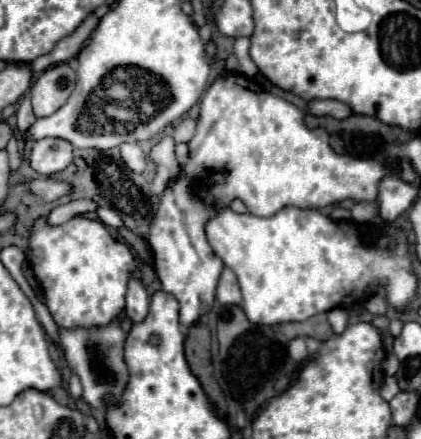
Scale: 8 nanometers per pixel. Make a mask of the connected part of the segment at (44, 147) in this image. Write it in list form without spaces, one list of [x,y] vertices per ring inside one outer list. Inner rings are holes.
[[[42,138],[32,148],[30,164],[38,174],[50,176],[64,170],[72,162],[72,150],[74,148],[68,140]]]

